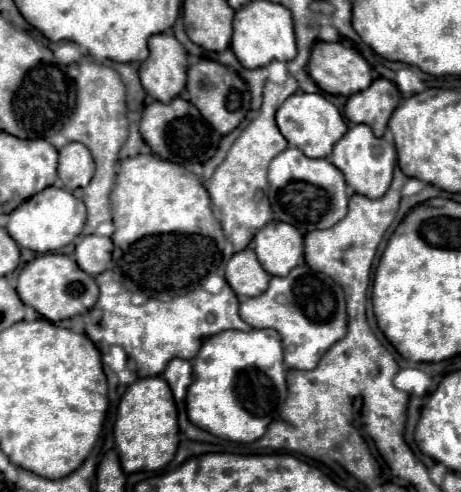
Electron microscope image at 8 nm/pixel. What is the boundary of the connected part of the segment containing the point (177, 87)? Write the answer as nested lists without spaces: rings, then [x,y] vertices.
[[[170,32],[152,36],[148,48],[150,56],[140,64],[142,86],[152,98],[168,104],[180,96],[186,86],[186,50]]]

